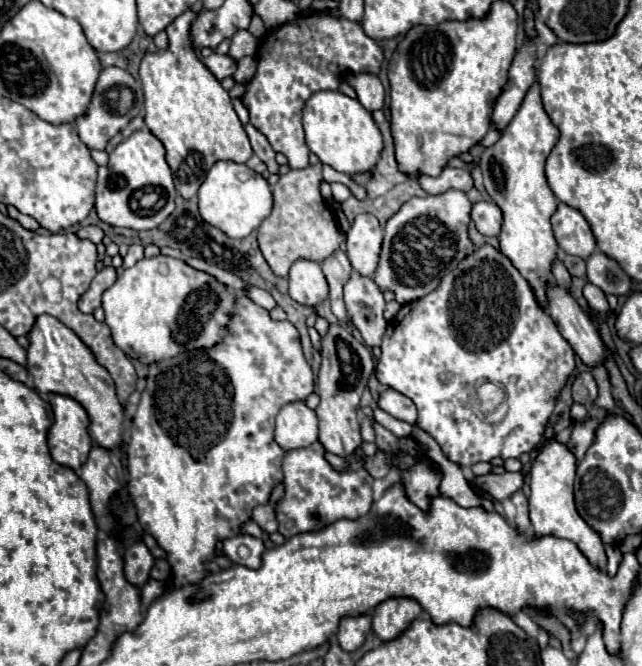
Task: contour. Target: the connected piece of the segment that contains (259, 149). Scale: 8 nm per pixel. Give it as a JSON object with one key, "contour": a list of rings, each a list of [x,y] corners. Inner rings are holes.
{"contour":[[[246,124],[246,134],[250,138],[250,144],[252,144],[252,150],[254,154],[266,164],[268,172],[270,174],[278,174],[278,162],[276,162],[276,152],[272,150],[272,146],[268,144],[268,140],[250,124]]]}

